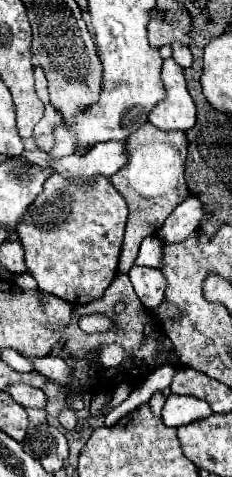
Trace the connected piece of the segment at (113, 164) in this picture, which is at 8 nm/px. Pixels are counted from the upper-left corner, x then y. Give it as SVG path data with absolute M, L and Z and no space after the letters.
M118 140L110 142L100 142L94 144L86 154L70 154L62 158L50 158L48 152L40 149L25 150L21 157L30 163L37 164L44 168L52 168L54 172L74 178L74 180L92 180L96 176L114 176L126 162L128 162L128 152L126 144Z

